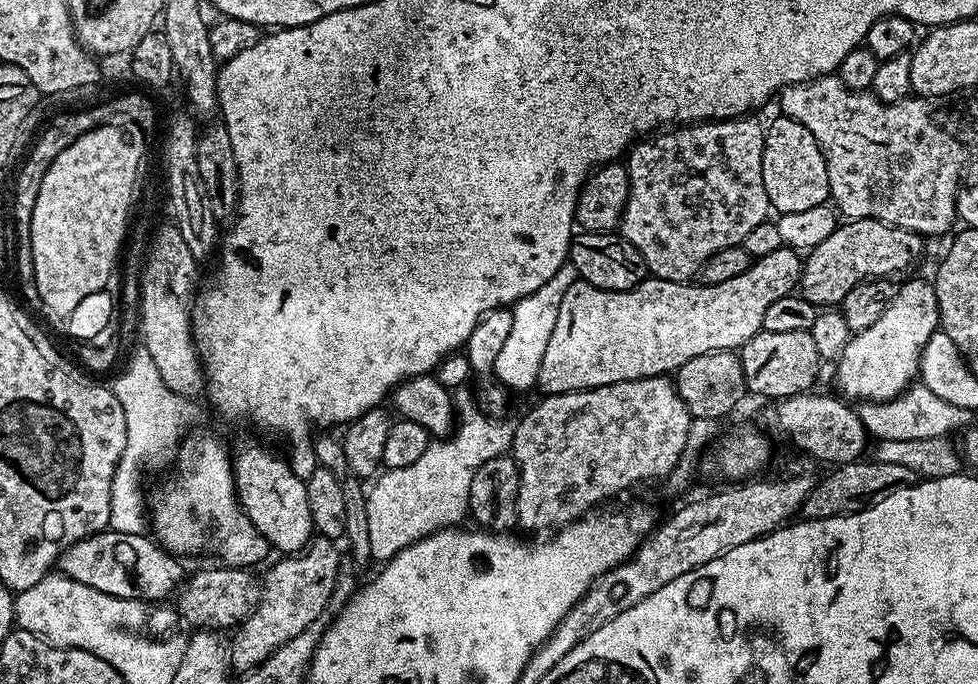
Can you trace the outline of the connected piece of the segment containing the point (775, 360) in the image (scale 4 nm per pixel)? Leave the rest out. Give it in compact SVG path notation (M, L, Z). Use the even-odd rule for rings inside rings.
M761 330L757 336L750 338L744 347L739 349L738 355L742 362L742 374L746 378L746 389L756 396L768 396L764 398L783 398L785 396L797 396L803 392L813 391L816 375L820 372L822 361L818 349L814 343L811 332L806 330L790 330L783 334L774 334Z

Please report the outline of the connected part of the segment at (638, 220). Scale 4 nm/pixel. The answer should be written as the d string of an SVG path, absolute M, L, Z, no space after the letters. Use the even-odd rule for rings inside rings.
M755 115L738 116L734 120L710 120L703 124L689 124L687 126L676 126L671 130L660 130L639 142L633 143L626 156L626 167L630 178L630 194L626 202L624 216L620 219L619 235L631 242L638 254L646 262L649 273L657 280L669 280L683 284L699 277L700 268L708 258L718 254L718 250L726 250L735 244L743 245L746 234L754 230L763 220L769 219L770 205L766 186L762 186L762 150L764 149L765 125L756 121Z

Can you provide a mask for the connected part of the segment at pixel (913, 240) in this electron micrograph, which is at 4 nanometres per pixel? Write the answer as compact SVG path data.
M848 220L841 223L834 230L834 234L830 234L830 238L826 238L826 242L814 246L803 257L798 285L799 295L804 296L806 302L817 306L839 306L846 298L846 294L850 294L850 290L854 290L854 286L858 286L863 280L892 278L895 277L895 272L906 271L923 254L924 244L926 244L925 237L916 232L907 232L901 228L895 228L886 222Z

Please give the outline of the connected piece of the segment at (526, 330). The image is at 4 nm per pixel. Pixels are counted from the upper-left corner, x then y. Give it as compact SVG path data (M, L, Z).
M571 261L564 262L553 278L540 286L512 308L512 324L503 337L502 346L494 366L495 379L507 389L528 390L537 385L544 352L558 319L563 295L579 279Z

